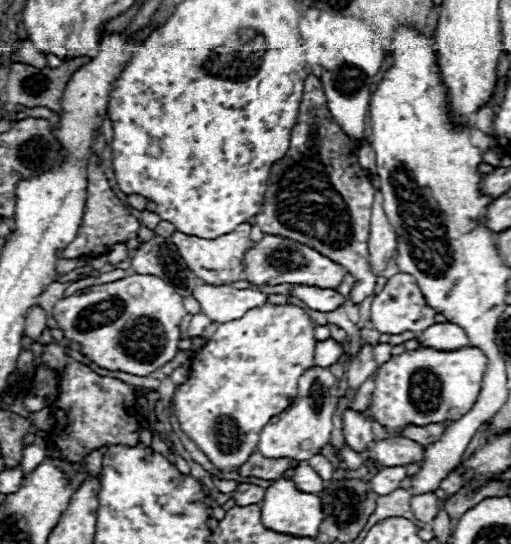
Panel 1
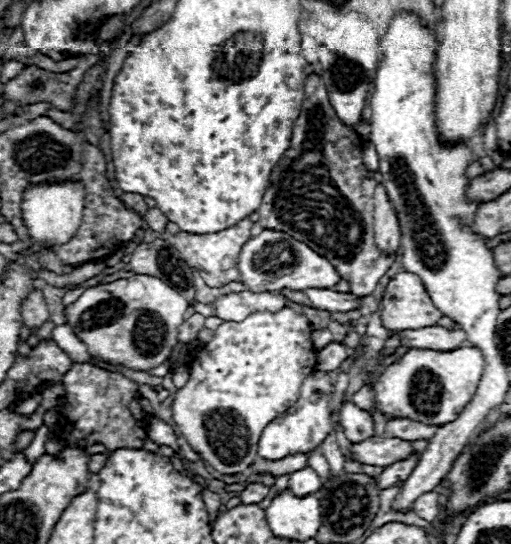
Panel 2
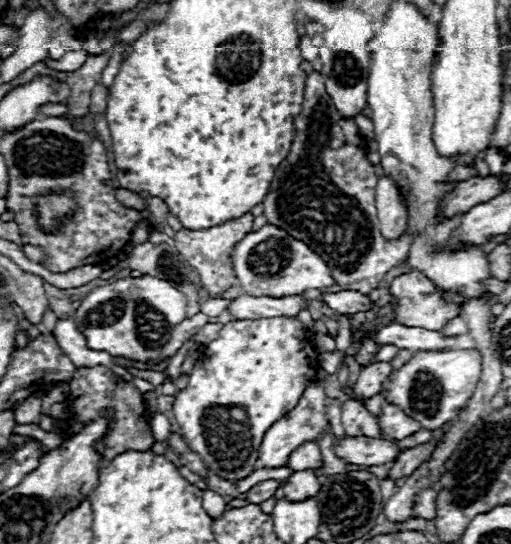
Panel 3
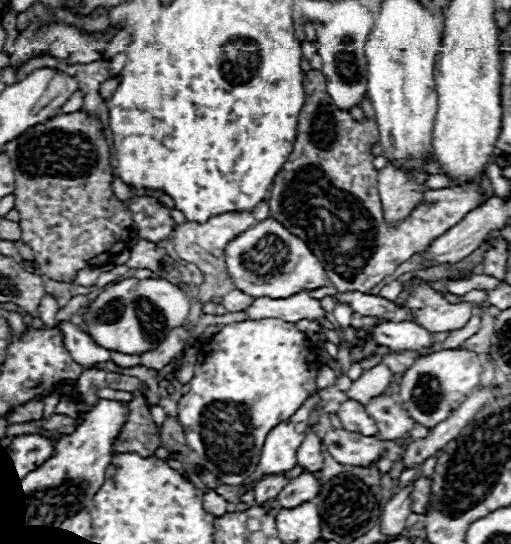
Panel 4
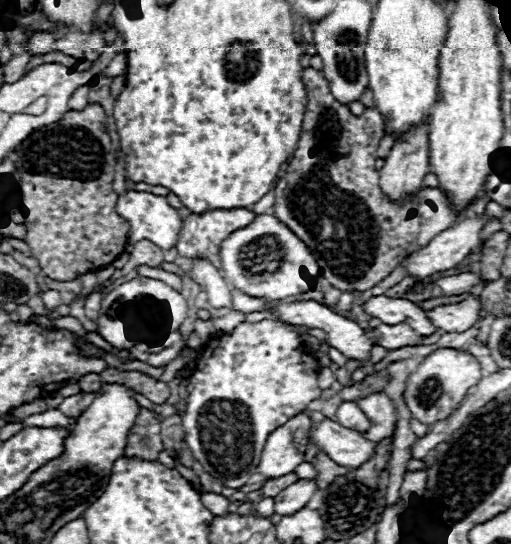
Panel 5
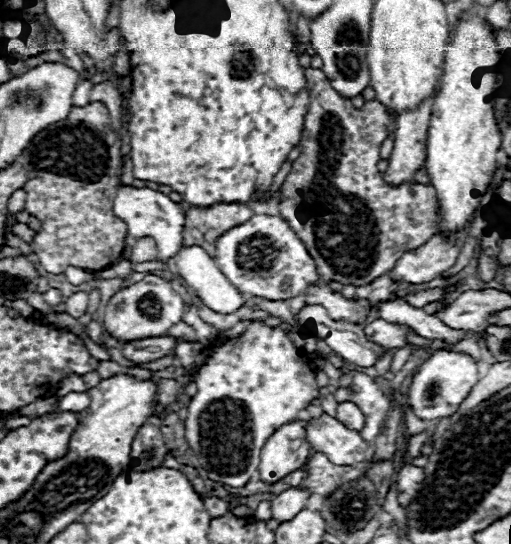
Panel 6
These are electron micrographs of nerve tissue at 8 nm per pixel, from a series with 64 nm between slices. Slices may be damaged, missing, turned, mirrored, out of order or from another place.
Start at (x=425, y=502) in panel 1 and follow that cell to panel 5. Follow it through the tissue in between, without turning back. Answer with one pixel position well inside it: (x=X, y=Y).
(x=414, y=483)

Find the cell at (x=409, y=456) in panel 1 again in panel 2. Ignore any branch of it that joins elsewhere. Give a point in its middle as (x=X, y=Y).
(x=384, y=452)

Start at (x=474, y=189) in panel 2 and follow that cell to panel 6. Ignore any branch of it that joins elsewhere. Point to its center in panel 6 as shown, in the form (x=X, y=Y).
(x=356, y=225)

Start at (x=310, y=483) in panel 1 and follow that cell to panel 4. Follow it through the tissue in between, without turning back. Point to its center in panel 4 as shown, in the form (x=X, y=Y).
(x=301, y=489)

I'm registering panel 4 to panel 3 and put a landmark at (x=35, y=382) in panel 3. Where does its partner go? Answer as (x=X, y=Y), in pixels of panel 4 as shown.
(x=35, y=382)

